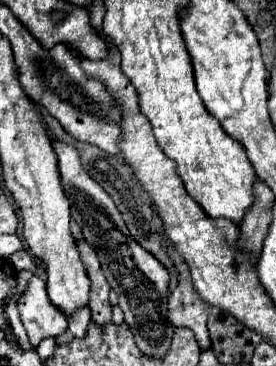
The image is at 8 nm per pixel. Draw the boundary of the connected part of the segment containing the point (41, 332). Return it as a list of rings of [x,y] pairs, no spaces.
[[[40,276],[30,280],[18,302],[18,310],[32,348],[36,348],[44,338],[56,338],[68,330],[68,318],[50,304],[46,296],[46,282]]]

